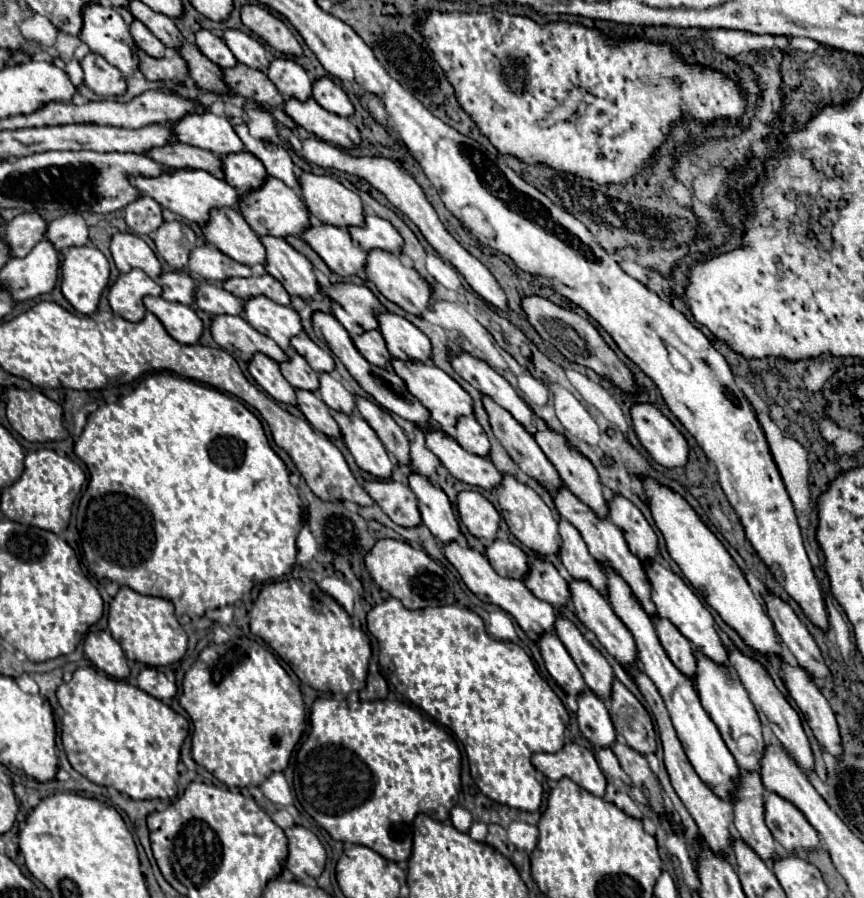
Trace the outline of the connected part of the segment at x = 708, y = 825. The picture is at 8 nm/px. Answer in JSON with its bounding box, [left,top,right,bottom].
[630,664,732,854]

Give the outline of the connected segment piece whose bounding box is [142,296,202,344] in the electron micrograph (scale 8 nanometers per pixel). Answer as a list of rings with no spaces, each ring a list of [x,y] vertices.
[[[144,296],[144,306],[148,312],[152,312],[166,328],[166,332],[178,340],[180,344],[196,344],[202,334],[202,320],[196,316],[196,312],[178,302],[168,302],[164,298],[156,296]]]

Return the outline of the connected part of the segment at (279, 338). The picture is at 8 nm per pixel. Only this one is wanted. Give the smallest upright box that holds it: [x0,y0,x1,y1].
[244,296,302,350]

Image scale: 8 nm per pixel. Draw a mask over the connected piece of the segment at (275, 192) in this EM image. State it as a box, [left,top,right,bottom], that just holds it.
[238,176,310,238]

